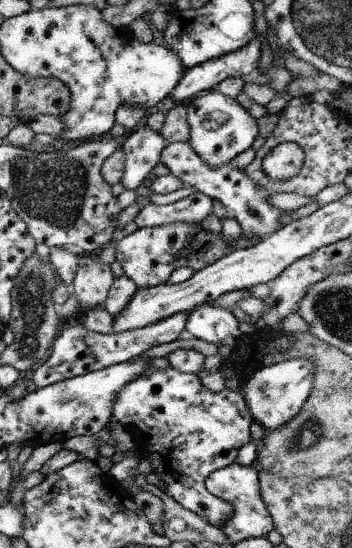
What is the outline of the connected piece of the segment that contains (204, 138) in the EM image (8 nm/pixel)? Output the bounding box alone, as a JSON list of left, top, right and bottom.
[186,91,258,166]

